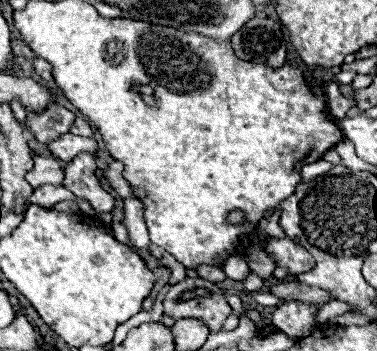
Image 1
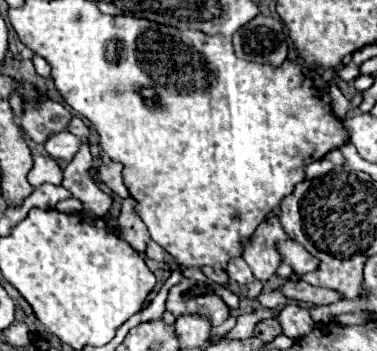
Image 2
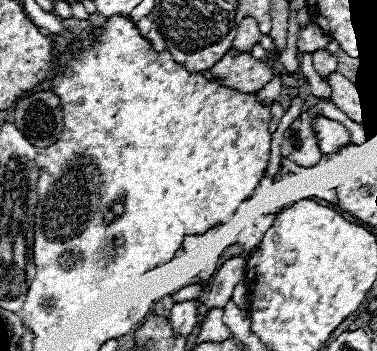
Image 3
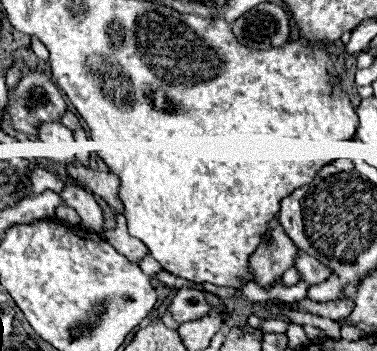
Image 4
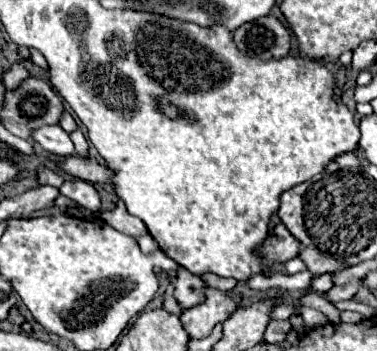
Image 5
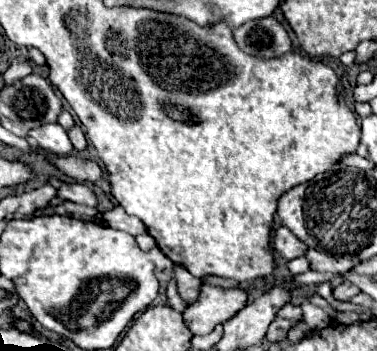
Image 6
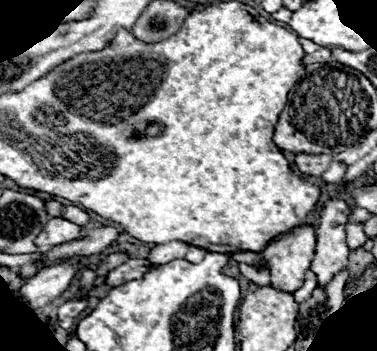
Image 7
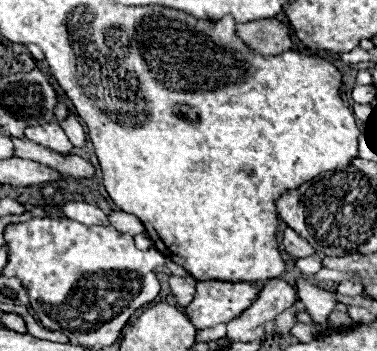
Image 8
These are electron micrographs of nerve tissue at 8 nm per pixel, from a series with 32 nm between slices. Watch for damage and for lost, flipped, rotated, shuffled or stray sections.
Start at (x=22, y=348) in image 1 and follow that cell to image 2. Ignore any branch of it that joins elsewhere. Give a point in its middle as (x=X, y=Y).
(x=19, y=335)

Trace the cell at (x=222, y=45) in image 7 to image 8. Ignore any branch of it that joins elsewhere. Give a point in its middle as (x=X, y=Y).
(x=199, y=127)

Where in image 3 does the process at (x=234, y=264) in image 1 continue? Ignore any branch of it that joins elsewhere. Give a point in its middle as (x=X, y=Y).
(x=268, y=93)

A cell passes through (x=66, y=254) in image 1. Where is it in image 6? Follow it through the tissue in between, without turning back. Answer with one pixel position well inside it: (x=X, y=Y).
(x=86, y=281)

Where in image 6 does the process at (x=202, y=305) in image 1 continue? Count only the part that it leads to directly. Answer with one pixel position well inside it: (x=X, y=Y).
(x=189, y=287)

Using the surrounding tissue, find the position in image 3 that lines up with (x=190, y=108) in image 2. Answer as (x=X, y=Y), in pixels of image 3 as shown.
(x=117, y=176)

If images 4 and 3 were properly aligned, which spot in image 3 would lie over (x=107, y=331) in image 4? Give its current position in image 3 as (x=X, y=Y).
(x=347, y=239)

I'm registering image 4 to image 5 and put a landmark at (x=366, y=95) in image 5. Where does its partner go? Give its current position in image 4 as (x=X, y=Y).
(x=366, y=77)

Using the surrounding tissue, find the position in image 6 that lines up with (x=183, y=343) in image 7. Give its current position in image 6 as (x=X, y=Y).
(x=79, y=302)

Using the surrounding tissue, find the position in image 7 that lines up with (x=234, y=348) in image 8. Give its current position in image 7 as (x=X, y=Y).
(x=332, y=281)

